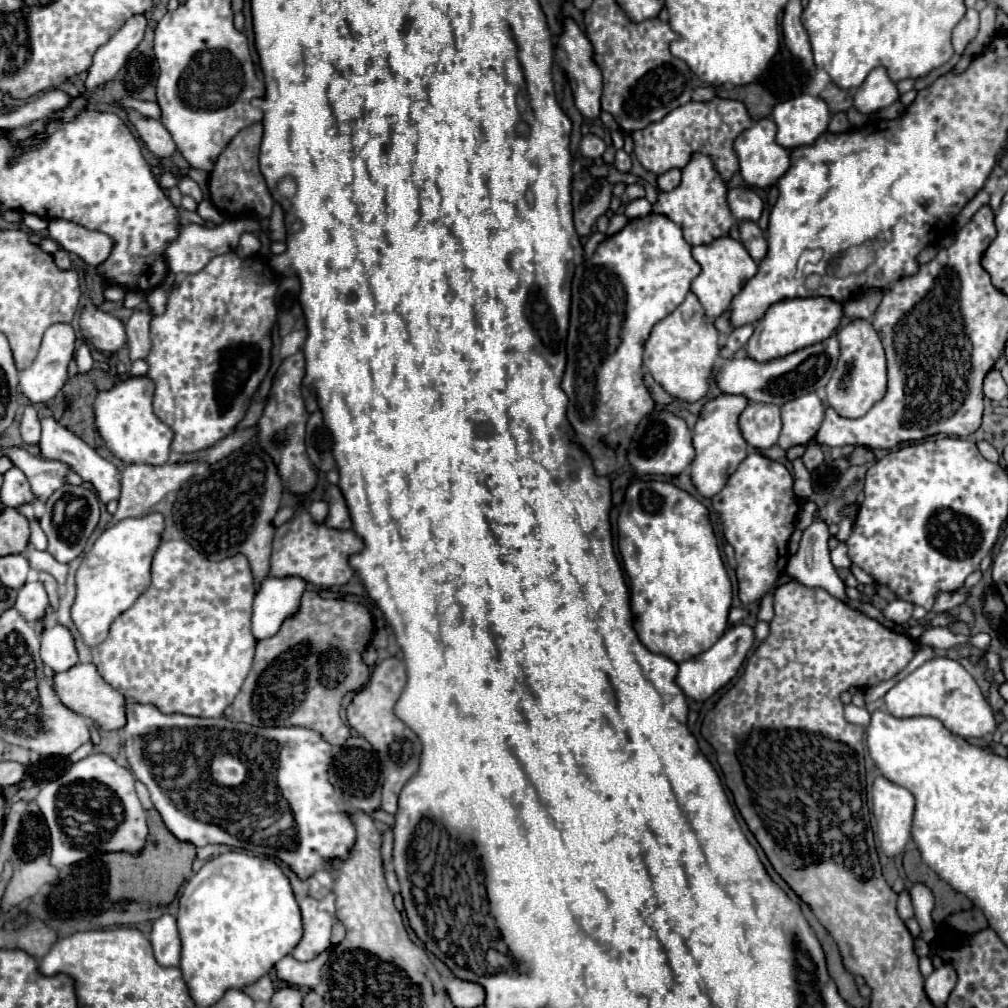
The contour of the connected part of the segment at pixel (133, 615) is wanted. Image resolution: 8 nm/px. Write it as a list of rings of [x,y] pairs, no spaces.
[[[185,540],[161,542],[151,562],[151,586],[111,624],[105,642],[93,648],[93,664],[103,680],[129,702],[153,704],[163,714],[179,712],[187,716],[219,718],[239,694],[253,664],[257,642],[251,634],[253,596],[255,578],[245,556],[213,562],[203,558]]]

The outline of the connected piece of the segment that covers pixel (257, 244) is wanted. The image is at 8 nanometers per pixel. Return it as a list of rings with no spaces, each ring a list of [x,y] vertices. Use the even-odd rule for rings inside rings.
[[[245,232],[243,236],[241,236],[241,240],[239,240],[239,246],[237,246],[237,254],[239,256],[245,256],[247,252],[257,252],[261,248],[261,240],[255,236],[255,234],[251,234],[251,232]]]

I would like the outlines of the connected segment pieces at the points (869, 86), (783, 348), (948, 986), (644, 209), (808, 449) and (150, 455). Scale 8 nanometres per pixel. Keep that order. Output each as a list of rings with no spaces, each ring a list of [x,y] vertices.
[[[875,68],[869,72],[865,82],[857,88],[853,96],[853,106],[861,114],[873,114],[881,108],[891,106],[895,100],[899,100],[895,82],[887,76],[885,68]]]
[[[793,298],[777,302],[757,322],[753,336],[745,346],[747,356],[753,358],[755,362],[769,362],[773,358],[793,354],[805,346],[829,338],[839,328],[841,318],[843,318],[841,304],[831,298]]]
[[[943,964],[941,968],[933,970],[933,974],[929,974],[925,978],[925,992],[929,996],[929,1000],[937,1006],[943,1006],[951,994],[951,990],[957,984],[957,972],[951,964]]]
[[[640,198],[632,201],[629,204],[627,204],[624,209],[624,215],[629,220],[646,216],[651,212],[652,212],[652,205],[646,200],[646,198]]]
[[[811,440],[811,442],[805,446],[803,464],[807,466],[807,470],[815,470],[821,462],[823,462],[823,450],[821,450],[821,446],[819,446],[815,440]]]
[[[145,376],[127,378],[125,382],[115,384],[109,390],[103,390],[95,396],[93,414],[95,414],[95,428],[109,448],[109,452],[123,460],[125,464],[145,462],[145,464],[165,464],[171,452],[173,432],[167,424],[163,424],[153,414],[153,382]]]

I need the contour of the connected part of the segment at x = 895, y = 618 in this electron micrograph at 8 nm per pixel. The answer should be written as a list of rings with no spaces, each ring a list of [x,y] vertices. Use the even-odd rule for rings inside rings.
[[[893,600],[883,610],[883,614],[891,622],[895,622],[895,624],[907,624],[907,622],[911,622],[911,612],[913,612],[913,604],[905,602],[905,600]]]

